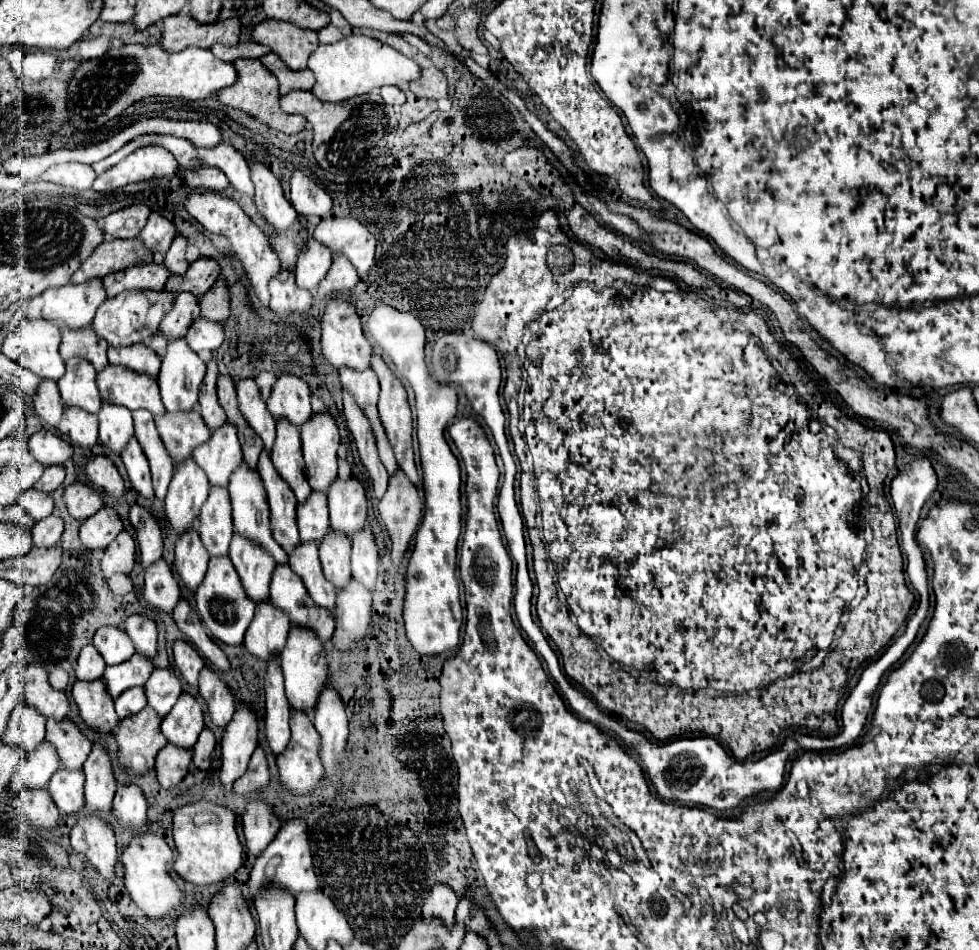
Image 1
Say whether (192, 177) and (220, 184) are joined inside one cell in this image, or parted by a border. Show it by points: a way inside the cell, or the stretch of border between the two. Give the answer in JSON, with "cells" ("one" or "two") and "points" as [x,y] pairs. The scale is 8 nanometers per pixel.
{"cells":"one","points":[[206,182]]}

